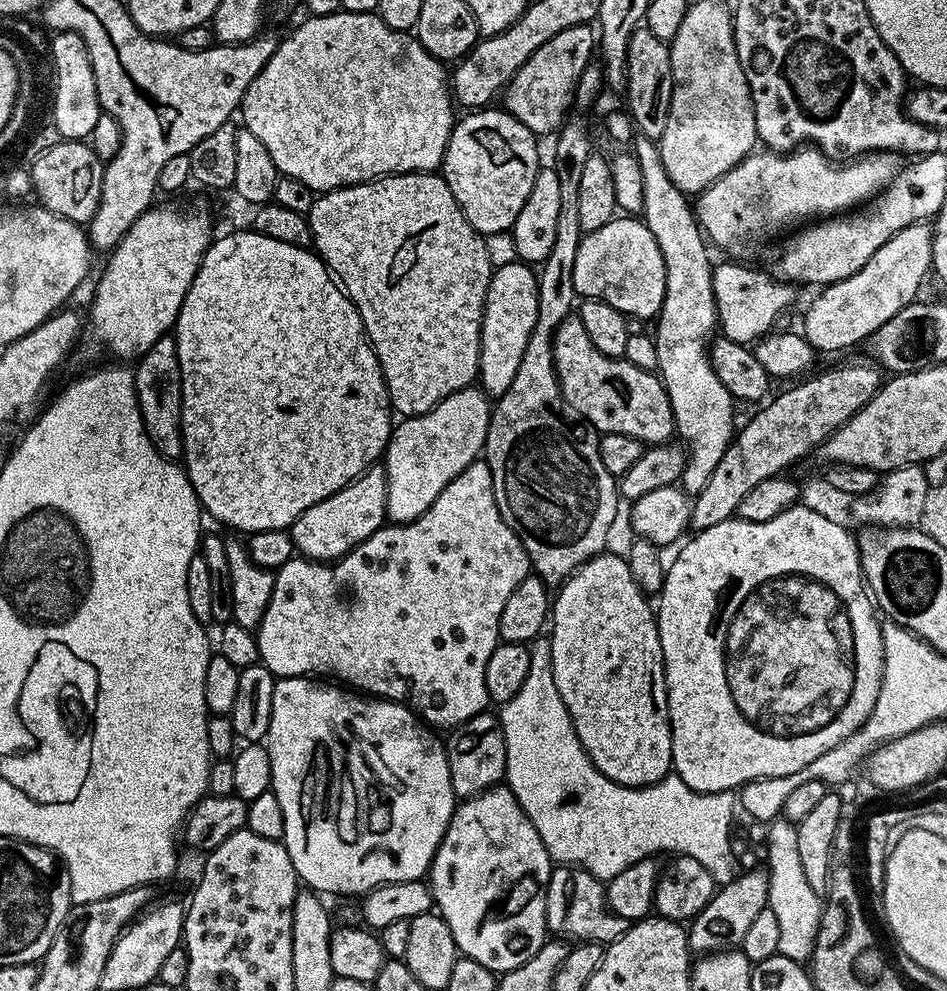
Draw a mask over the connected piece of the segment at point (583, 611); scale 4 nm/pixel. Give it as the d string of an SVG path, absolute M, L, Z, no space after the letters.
M601 554L588 560L577 568L563 584L559 585L557 594L550 604L550 639L552 641L552 669L554 670L554 686L558 686L558 694L562 694L562 702L572 719L574 730L584 747L584 753L592 760L592 765L606 778L615 784L625 784L627 788L645 788L647 784L656 784L664 776L673 771L672 766L672 723L668 717L668 687L664 677L664 655L662 642L656 625L656 613L653 605L648 605L649 597L640 587L636 576L631 573L631 566L623 555L608 556Z

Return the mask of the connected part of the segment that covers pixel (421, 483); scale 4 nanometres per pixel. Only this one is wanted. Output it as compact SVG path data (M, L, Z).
M469 386L459 388L426 414L401 419L393 427L382 457L388 477L386 516L391 523L417 520L449 482L477 460L484 450L492 410L489 397L479 387Z

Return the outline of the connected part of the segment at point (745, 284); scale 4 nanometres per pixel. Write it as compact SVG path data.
M717 263L713 267L714 302L719 316L718 328L723 339L745 346L751 345L773 331L775 324L772 323L795 302L797 289L793 285L777 280L769 273L768 276L756 268L747 268L744 264Z

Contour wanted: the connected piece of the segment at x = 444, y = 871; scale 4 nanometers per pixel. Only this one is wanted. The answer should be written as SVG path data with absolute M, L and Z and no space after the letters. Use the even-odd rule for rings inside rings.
M493 786L478 796L457 803L448 829L432 859L430 891L435 911L446 922L461 957L486 966L494 974L512 971L520 964L520 950L536 951L540 935L545 935L548 880L554 861L514 794L506 786Z

